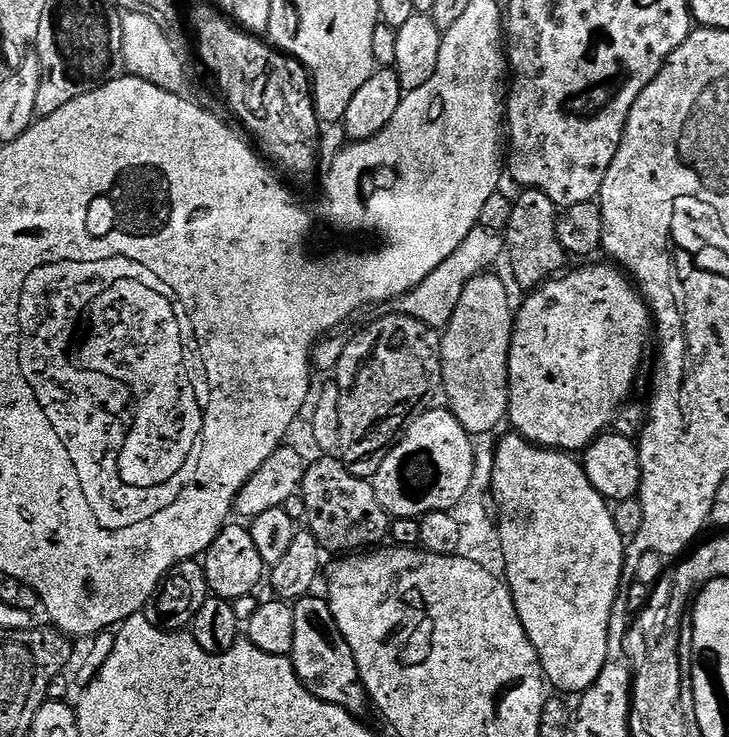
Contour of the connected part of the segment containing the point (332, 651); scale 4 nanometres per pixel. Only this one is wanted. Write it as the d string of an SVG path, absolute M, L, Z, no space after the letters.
M309 594L295 601L294 614L294 646L291 662L296 676L304 684L310 694L314 694L322 702L345 708L351 716L360 718L370 708L368 693L364 691L364 683L358 674L358 662L354 662L354 654L342 638L342 630L338 630L338 622L334 622L334 614L330 610L327 599L323 595Z

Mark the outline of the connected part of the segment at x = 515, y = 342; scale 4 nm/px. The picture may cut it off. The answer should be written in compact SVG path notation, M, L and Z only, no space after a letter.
M588 262L585 268L576 268L571 272L571 270L565 271L563 274L557 275L555 278L544 281L543 284L540 285L538 288L531 289L524 297L524 304L521 305L520 308L515 309L514 312L514 323L512 326L512 345L510 346L510 354L508 355L508 415L507 419L510 421L512 420L512 424L517 433L526 437L527 440L531 440L534 444L539 444L541 448L551 448L553 450L559 450L562 452L566 452L569 454L576 454L579 453L581 450L588 447L588 445L594 443L596 437L601 435L605 431L604 428L613 423L617 417L617 413L620 411L621 408L624 407L625 401L629 399L633 394L632 387L636 384L636 375L640 372L640 363L644 360L644 347L647 346L648 340L650 344L650 337L653 335L654 332L654 321L652 319L652 313L648 311L648 304L644 301L644 297L641 296L639 288L636 287L635 284L632 283L631 279L615 263L612 262L603 262L604 264L590 264L594 262Z

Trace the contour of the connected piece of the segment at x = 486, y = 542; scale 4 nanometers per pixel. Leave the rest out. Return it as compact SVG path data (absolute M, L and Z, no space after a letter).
M483 432L472 436L474 446L474 474L470 478L470 486L466 494L452 507L452 517L462 533L458 541L457 556L475 562L489 574L501 578L506 577L506 550L502 550L500 522L496 511L496 498L492 495L492 475L494 474L494 454L496 453L496 432Z

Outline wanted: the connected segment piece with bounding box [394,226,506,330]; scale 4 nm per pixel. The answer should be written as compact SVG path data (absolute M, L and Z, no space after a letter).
M476 227L462 238L462 246L438 266L432 274L422 278L418 286L414 286L405 296L399 297L395 301L395 311L402 316L418 318L420 322L426 322L428 326L437 330L443 330L448 327L450 318L454 318L454 310L458 310L458 302L462 302L462 290L476 276L483 276L489 270L492 270L498 262L500 256L505 255L506 240L503 235L494 230L488 230Z

